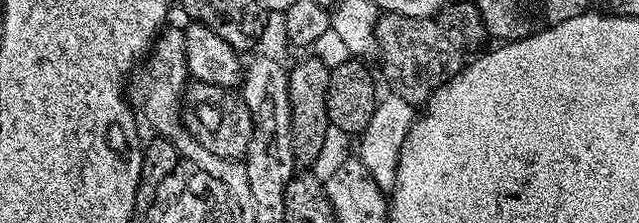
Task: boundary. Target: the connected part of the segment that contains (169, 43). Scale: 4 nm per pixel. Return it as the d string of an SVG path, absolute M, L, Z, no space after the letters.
M172 26L164 27L163 31L159 33L149 55L142 61L141 66L136 67L130 73L129 79L125 84L125 95L128 103L135 109L136 113L141 117L142 123L152 128L152 133L155 136L165 138L169 142L175 144L180 157L184 161L192 160L194 167L202 172L217 178L221 183L227 185L227 191L236 201L246 201L250 197L249 182L247 181L247 169L242 163L232 162L221 158L217 154L213 154L209 150L205 150L205 146L200 140L195 137L194 131L183 121L183 96L185 100L185 93L188 91L189 73L187 70L187 34L181 27L171 28Z

